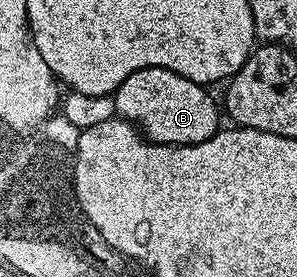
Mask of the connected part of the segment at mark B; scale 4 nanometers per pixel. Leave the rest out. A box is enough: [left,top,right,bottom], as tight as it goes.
[114,67,222,146]

